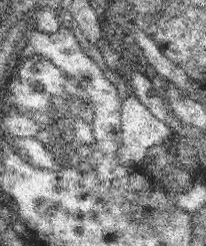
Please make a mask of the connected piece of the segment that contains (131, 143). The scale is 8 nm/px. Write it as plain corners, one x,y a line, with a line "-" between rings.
133,92
130,96
122,101
121,105
121,129
123,139
119,145
119,160
127,166
139,166
147,157
147,149
156,144
169,144
174,140
173,130
159,121
143,102
137,99

